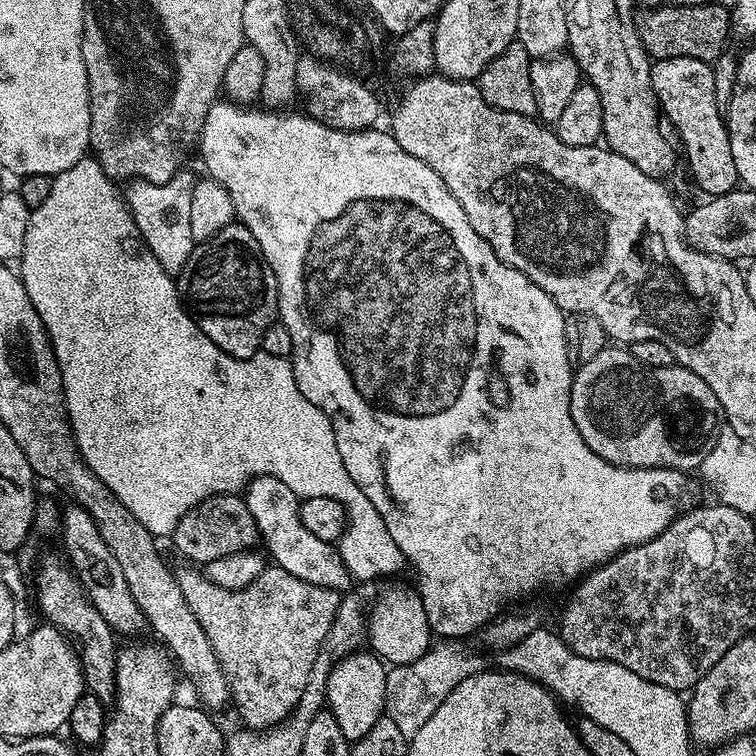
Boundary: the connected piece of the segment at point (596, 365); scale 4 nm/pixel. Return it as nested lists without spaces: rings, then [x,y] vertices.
[[[605,346],[590,362],[575,369],[568,405],[578,434],[582,434],[586,446],[590,446],[598,458],[619,468],[676,468],[683,473],[687,473],[688,468],[699,469],[706,454],[713,451],[710,437],[718,428],[716,416],[718,420],[721,415],[714,390],[710,390],[698,374],[679,366],[651,368],[640,364],[624,346]]]

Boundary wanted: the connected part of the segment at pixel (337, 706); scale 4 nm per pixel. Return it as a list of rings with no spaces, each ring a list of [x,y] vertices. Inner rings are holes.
[[[368,650],[351,652],[334,666],[328,679],[326,708],[332,713],[342,734],[350,742],[361,740],[370,731],[370,726],[374,726],[374,722],[378,722],[378,718],[385,715],[387,677],[388,668],[385,661]]]

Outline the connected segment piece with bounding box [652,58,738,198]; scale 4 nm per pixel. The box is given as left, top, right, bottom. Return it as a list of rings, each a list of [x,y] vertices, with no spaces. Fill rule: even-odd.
[[[666,58],[652,65],[652,89],[663,115],[676,127],[680,135],[682,156],[688,159],[688,168],[696,184],[711,198],[726,195],[737,187],[738,177],[734,154],[730,154],[730,138],[725,113],[720,112],[714,94],[712,64],[698,58]]]

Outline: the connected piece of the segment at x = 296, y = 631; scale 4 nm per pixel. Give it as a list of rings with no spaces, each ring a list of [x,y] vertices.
[[[192,566],[184,567],[188,568],[175,573],[176,581],[178,586],[182,586],[186,606],[190,606],[194,618],[198,618],[202,630],[206,630],[206,638],[210,638],[214,654],[218,654],[218,662],[232,692],[231,703],[234,708],[236,704],[237,714],[244,719],[241,721],[253,730],[280,724],[298,706],[306,690],[314,658],[318,658],[326,630],[330,630],[330,622],[334,622],[341,593],[311,585],[277,566],[265,567],[264,572],[258,574],[258,578],[254,578],[254,582],[250,582],[250,586],[242,590],[226,590],[222,586],[214,586],[214,582],[205,578],[203,571]]]

